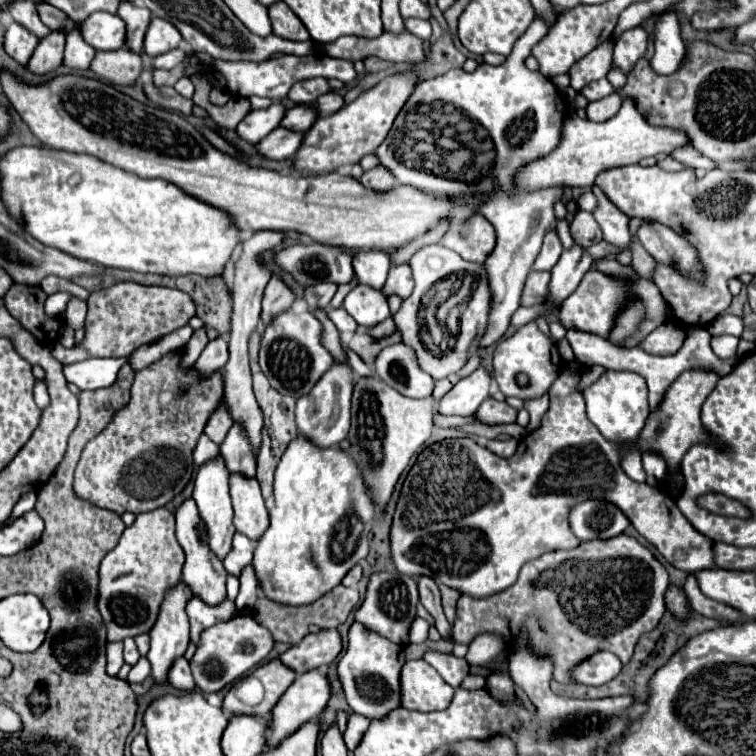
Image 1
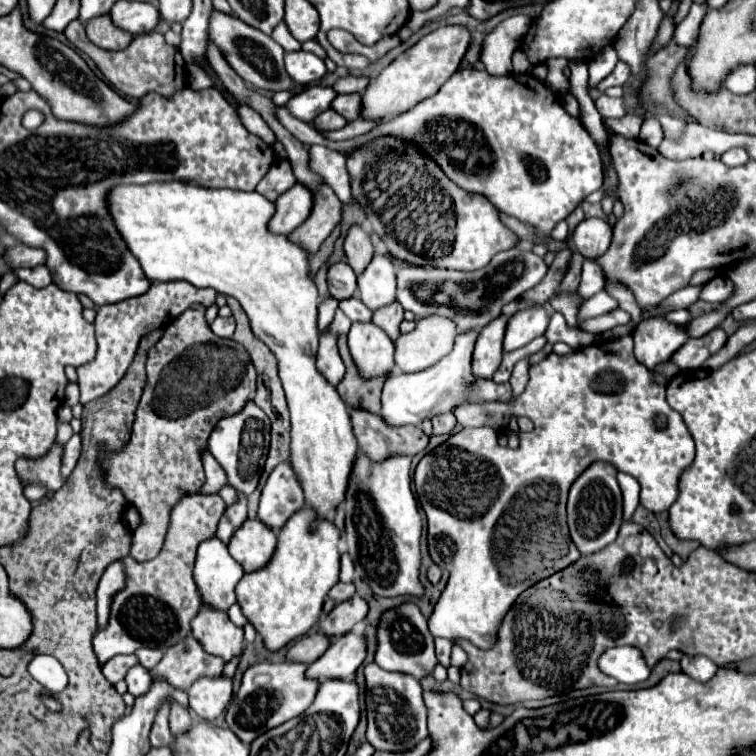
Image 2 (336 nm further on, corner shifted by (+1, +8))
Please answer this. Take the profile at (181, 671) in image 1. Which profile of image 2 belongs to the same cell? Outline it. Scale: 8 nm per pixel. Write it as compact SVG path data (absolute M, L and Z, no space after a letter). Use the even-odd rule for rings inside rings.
M173 702L169 724L171 724L171 734L173 736L181 736L181 734L187 734L191 730L191 718L189 718L187 710L181 708L177 702Z

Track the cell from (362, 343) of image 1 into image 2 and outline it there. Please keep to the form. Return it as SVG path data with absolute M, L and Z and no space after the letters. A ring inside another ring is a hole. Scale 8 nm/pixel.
M343 334L337 336L337 346L339 346L339 354L347 366L347 374L345 374L343 382L337 386L339 396L343 398L343 402L349 408L361 408L361 410L377 414L381 408L381 386L383 386L385 378L375 378L373 382L363 382L363 378L357 374L357 370L353 370L353 362L351 362L349 350L347 350L347 336Z

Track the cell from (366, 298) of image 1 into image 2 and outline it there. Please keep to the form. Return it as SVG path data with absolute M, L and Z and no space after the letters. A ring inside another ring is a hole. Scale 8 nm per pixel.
M355 322L347 338L353 364L361 378L365 380L381 376L387 378L395 372L395 360L393 360L395 348L383 330L377 330L377 326L373 326L371 322L367 324Z

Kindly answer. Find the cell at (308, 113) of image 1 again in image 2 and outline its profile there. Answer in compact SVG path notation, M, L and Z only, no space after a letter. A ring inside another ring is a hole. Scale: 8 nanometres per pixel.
M339 94L333 100L331 108L337 110L347 120L357 120L357 118L361 118L361 94L345 94L345 96Z

